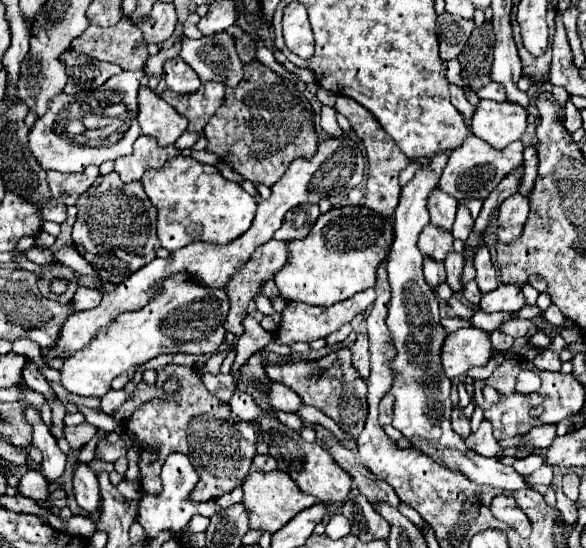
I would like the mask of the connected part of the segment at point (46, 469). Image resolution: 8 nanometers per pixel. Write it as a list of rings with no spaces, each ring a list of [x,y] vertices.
[[[20,401],[20,403],[28,405],[28,409],[26,409],[26,419],[28,419],[28,423],[34,427],[34,441],[32,441],[32,445],[42,451],[42,463],[40,463],[42,469],[40,469],[40,473],[44,475],[44,479],[46,479],[48,483],[56,483],[56,481],[60,479],[60,475],[64,473],[66,455],[58,449],[58,443],[56,443],[56,439],[50,435],[48,425],[44,425],[44,423],[40,421],[38,411],[36,411],[30,403],[26,403],[26,401]]]

